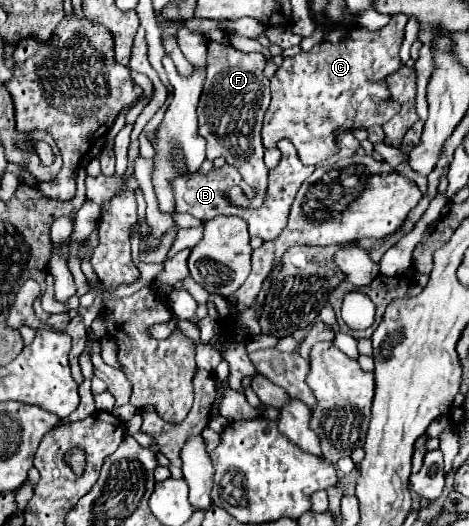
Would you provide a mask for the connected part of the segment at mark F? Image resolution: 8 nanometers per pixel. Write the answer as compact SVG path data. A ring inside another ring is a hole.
M210 41L206 85L198 103L198 131L208 141L206 157L224 157L228 165L234 165L242 179L256 191L256 205L264 203L268 187L268 167L264 165L260 137L262 117L270 105L270 81L262 73L264 65L262 53L242 53Z

